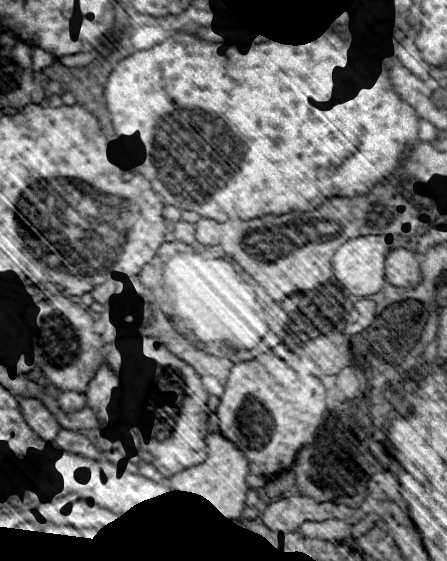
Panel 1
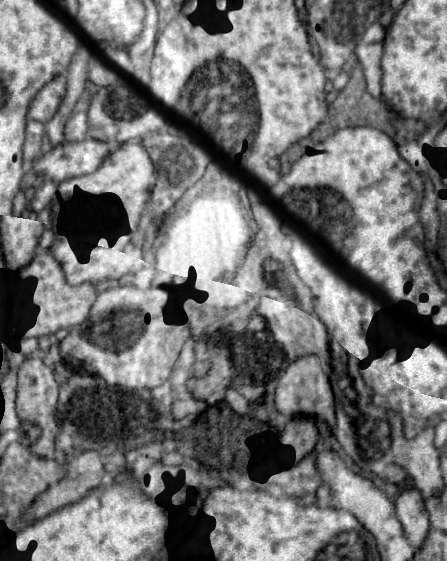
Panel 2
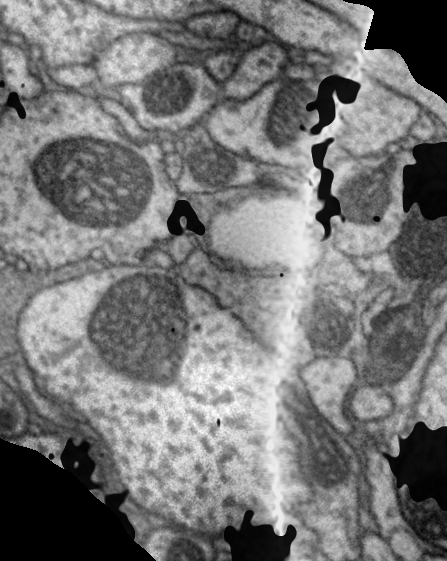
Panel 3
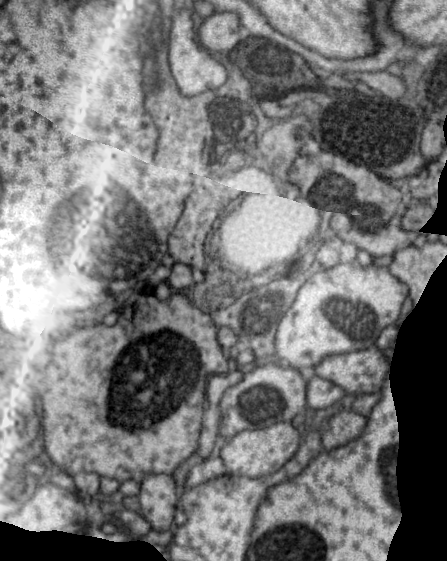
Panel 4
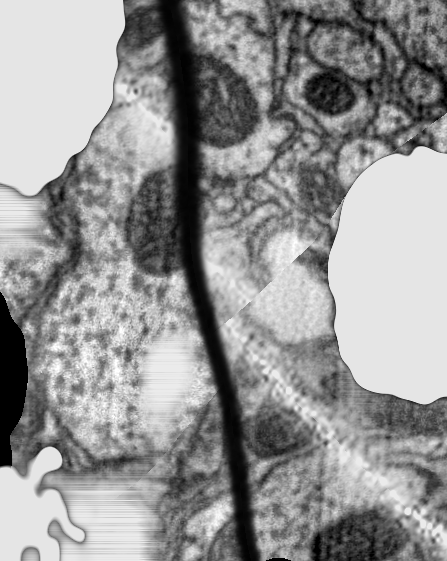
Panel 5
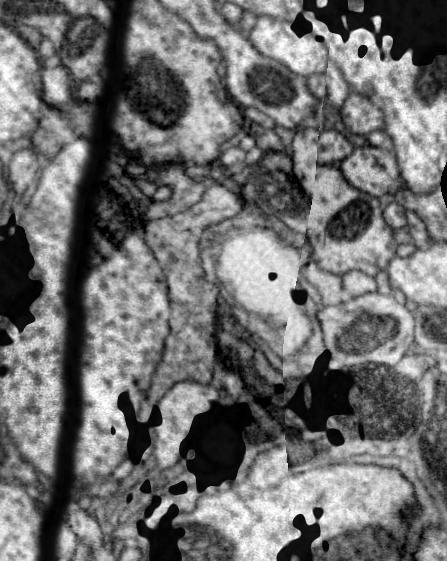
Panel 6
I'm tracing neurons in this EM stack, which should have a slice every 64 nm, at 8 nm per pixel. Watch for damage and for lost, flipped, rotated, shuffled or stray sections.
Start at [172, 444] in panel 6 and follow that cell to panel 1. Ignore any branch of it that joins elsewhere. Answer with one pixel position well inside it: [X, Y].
[360, 265]

